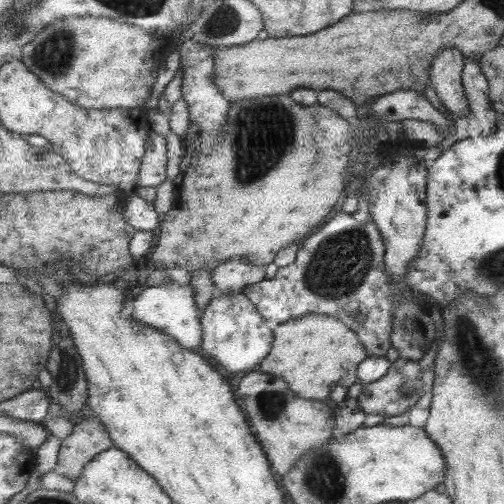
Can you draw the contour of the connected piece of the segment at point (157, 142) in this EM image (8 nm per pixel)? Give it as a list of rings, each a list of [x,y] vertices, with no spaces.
[[[152,131],[149,134],[151,145],[140,168],[139,187],[161,186],[167,180],[167,140]]]

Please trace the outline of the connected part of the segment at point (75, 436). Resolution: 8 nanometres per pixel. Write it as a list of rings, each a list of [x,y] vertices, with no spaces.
[[[90,417],[75,425],[71,436],[62,441],[58,464],[64,468],[63,476],[75,481],[101,452],[115,447],[108,428],[99,417]]]

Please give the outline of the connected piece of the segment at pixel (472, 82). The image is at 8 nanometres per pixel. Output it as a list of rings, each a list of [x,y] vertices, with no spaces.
[[[469,59],[464,67],[463,80],[472,115],[476,117],[482,128],[481,134],[493,136],[493,132],[497,132],[499,113],[491,102],[490,82],[485,76],[481,64]]]

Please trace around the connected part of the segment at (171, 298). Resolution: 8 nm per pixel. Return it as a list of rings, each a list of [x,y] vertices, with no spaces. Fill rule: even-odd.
[[[171,282],[162,286],[147,287],[133,301],[133,304],[132,320],[155,328],[165,335],[173,336],[177,344],[181,344],[183,348],[195,350],[201,346],[204,339],[202,317],[205,309],[201,310],[200,305],[197,304],[196,290],[191,284],[179,286]]]

